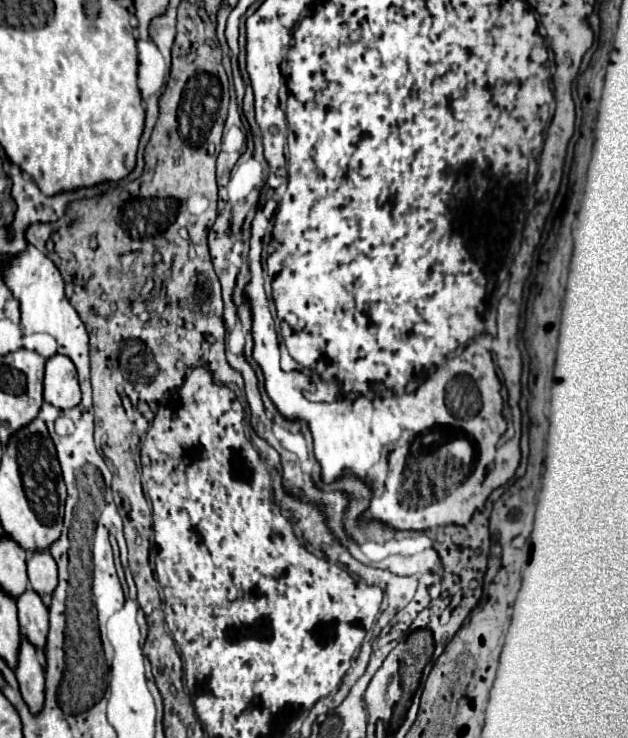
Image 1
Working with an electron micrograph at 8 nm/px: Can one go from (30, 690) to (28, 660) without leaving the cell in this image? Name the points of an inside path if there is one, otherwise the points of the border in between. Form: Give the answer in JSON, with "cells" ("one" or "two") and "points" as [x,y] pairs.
{"cells":"one","points":[[39,675]]}

